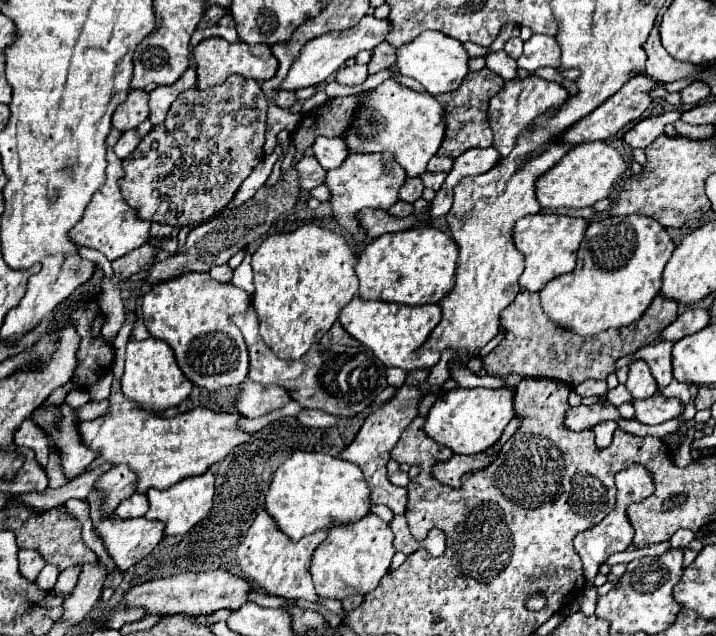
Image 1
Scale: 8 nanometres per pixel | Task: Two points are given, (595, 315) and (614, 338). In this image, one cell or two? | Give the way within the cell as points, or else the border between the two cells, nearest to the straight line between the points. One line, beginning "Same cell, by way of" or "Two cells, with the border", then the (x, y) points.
Two cells, with the border (542, 307), (545, 315), (553, 323), (577, 335), (590, 337), (597, 333), (602, 333), (609, 329), (618, 329), (638, 321), (651, 306), (653, 299)

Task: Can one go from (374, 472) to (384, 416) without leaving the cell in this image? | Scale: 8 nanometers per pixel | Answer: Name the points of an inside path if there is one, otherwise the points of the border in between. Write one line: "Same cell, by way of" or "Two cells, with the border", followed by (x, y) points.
Same cell, by way of (372, 448), (383, 435)

